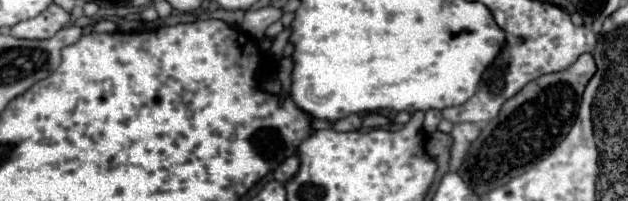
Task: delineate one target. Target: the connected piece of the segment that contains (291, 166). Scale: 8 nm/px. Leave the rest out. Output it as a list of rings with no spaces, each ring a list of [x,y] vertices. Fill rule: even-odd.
[[[293,156],[293,158],[287,158],[287,160],[273,172],[273,176],[275,176],[277,182],[285,184],[285,182],[289,182],[297,172],[299,172],[299,158]]]

